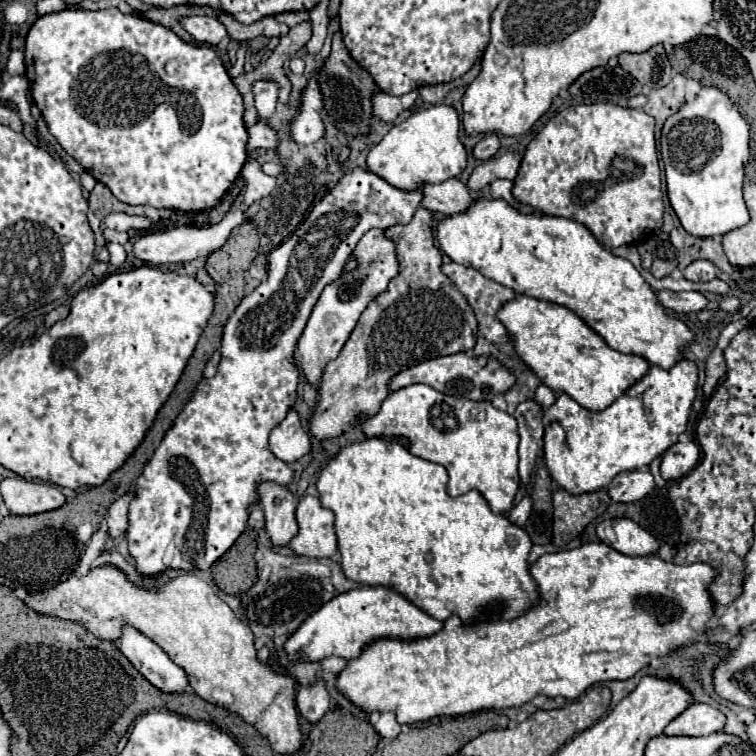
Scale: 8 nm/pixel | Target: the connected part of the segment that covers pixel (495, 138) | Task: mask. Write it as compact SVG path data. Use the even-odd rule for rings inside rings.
M493 131L493 133L487 133L487 135L475 145L473 155L475 155L477 159L485 161L485 159L491 159L491 157L499 151L499 147L501 147L501 143L499 143L499 135Z

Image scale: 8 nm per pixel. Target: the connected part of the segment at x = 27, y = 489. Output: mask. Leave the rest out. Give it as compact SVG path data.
M7 477L1 481L1 495L11 515L37 515L53 511L65 503L57 486L42 481Z

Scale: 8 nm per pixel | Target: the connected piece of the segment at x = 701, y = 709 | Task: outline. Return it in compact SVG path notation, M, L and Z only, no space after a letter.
M693 703L665 727L665 735L701 737L721 731L725 723L727 719L719 709L705 703Z

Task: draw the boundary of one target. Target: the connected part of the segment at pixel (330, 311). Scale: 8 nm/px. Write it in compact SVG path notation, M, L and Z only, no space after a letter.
M369 229L361 237L361 241L355 245L351 257L355 259L357 267L353 271L343 271L337 281L329 283L323 289L323 293L307 321L307 327L297 343L297 353L299 353L303 373L307 375L307 379L311 381L313 387L319 385L323 367L331 359L335 359L339 355L339 351L343 349L343 345L347 343L347 339L349 339L351 331L355 329L357 319L365 311L365 307L387 289L387 285L393 277L399 275L399 259L397 259L395 241L389 239L383 229Z

